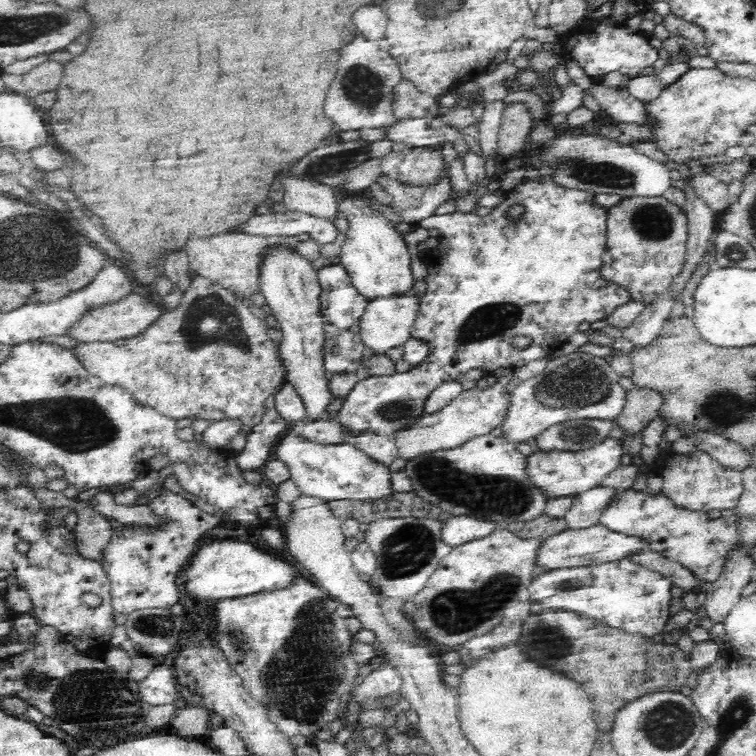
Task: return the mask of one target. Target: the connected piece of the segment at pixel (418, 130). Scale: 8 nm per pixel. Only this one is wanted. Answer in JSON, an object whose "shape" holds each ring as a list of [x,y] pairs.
{"shape":[[[440,117],[395,119],[386,127],[386,139],[412,147],[441,148],[444,143],[462,136],[459,130],[442,122]]]}

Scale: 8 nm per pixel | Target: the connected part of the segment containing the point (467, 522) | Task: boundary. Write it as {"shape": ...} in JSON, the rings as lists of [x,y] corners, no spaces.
{"shape":[[[466,513],[452,515],[443,522],[442,539],[448,546],[460,546],[464,542],[485,538],[496,529],[496,523]]]}

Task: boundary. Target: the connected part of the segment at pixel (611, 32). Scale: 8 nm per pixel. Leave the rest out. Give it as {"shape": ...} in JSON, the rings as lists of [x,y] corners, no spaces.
{"shape":[[[602,20],[602,22],[584,21],[576,24],[564,39],[560,41],[566,60],[576,60],[580,68],[592,78],[594,82],[604,80],[606,74],[610,72],[621,72],[630,78],[637,77],[646,66],[652,66],[659,58],[659,51],[652,48],[650,39],[640,30],[630,32],[624,23],[616,24],[612,20]]]}

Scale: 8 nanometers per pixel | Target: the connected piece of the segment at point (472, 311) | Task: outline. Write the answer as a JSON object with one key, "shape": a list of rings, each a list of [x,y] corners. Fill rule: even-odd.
{"shape":[[[538,175],[537,177],[519,183],[514,190],[507,192],[505,200],[498,206],[494,207],[492,211],[485,215],[480,216],[476,212],[463,213],[461,211],[454,211],[449,214],[432,215],[430,218],[417,222],[418,227],[425,229],[436,228],[439,230],[440,237],[438,239],[439,245],[434,250],[425,251],[424,262],[427,265],[428,276],[425,278],[427,291],[424,296],[419,300],[420,306],[418,314],[414,320],[414,326],[411,330],[411,336],[425,340],[430,347],[430,354],[424,359],[422,364],[412,367],[405,373],[392,373],[390,376],[365,376],[360,377],[354,388],[350,390],[349,394],[345,397],[342,408],[338,410],[338,416],[334,419],[338,422],[349,434],[352,436],[358,435],[360,432],[372,430],[380,435],[394,435],[401,427],[406,427],[409,423],[416,421],[422,414],[428,396],[443,382],[450,380],[457,380],[460,374],[466,373],[472,368],[484,370],[487,373],[492,373],[499,368],[510,368],[512,370],[528,364],[528,362],[546,357],[550,352],[554,352],[556,348],[562,346],[563,342],[567,342],[575,332],[578,332],[578,326],[581,322],[596,322],[596,320],[604,320],[607,316],[612,314],[612,311],[627,302],[630,302],[630,297],[626,290],[621,289],[616,284],[610,284],[602,278],[600,267],[602,254],[606,250],[607,241],[607,216],[608,208],[599,206],[594,202],[596,194],[588,191],[571,190],[558,186],[556,182],[552,181],[550,175]],[[512,204],[521,204],[524,206],[525,211],[522,218],[515,221],[510,221],[506,217],[506,210]],[[522,335],[531,338],[529,346],[518,349],[512,346],[510,338]]]}

